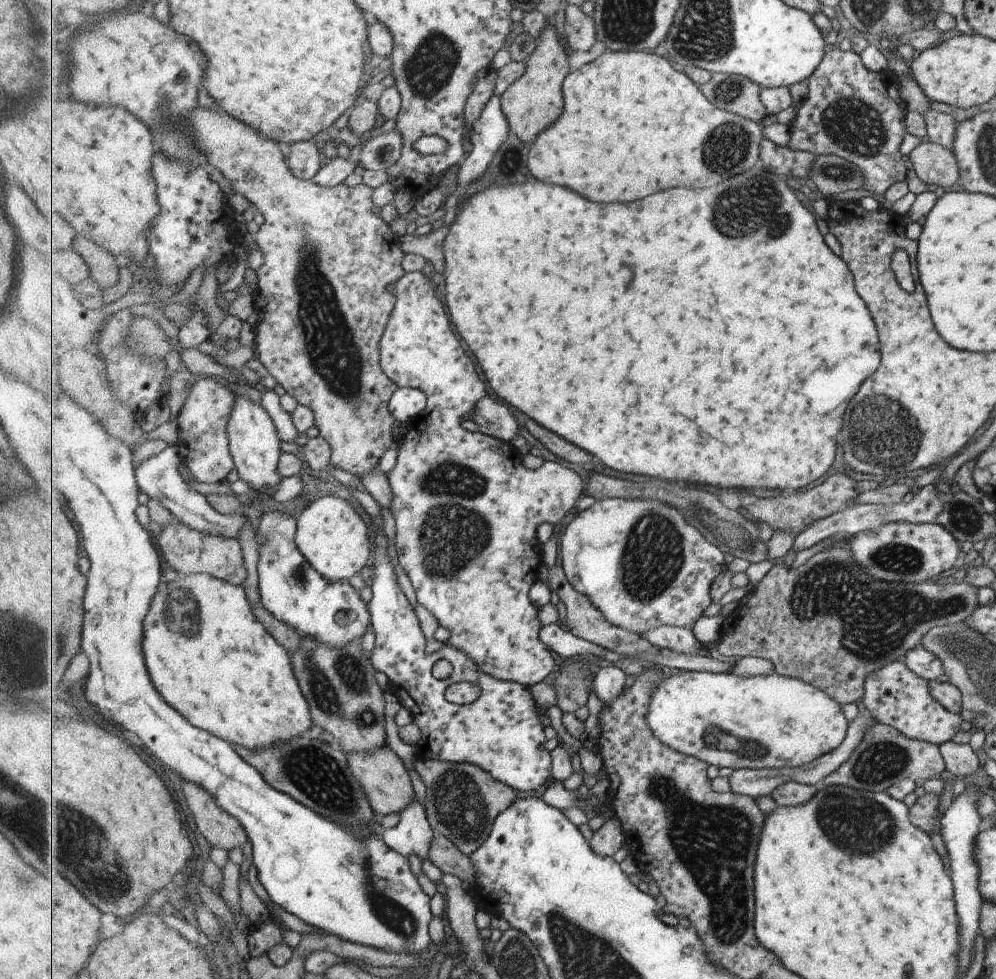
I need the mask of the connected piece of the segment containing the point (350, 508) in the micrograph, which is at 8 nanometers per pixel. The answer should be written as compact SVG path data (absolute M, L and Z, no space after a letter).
M327 495L312 503L299 516L297 543L302 554L324 575L333 581L348 581L360 573L372 556L370 524L362 518L358 508L342 498Z

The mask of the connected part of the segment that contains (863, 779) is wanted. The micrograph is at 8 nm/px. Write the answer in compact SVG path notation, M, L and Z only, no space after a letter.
M874 723L870 732L868 729L863 732L863 739L856 745L852 754L834 772L823 778L818 787L845 786L881 793L896 781L912 779L925 782L942 777L945 771L945 762L938 745L909 739L890 725Z

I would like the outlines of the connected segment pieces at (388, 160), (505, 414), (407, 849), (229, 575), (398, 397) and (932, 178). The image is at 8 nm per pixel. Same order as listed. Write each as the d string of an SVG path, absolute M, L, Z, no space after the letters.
M393 130L370 140L358 149L356 157L365 169L387 171L400 162L404 150L404 137Z
M485 396L477 404L477 411L473 412L473 420L483 433L503 441L516 438L520 432L520 422L516 420L514 412L504 402L496 402L494 396Z
M417 800L402 814L400 822L393 828L384 831L385 841L404 856L417 856L423 861L430 858L436 832L433 824Z
M176 518L172 525L163 529L158 543L162 547L164 559L180 576L206 573L239 587L242 587L242 584L248 580L246 558L244 558L244 550L238 539L204 534L186 526Z
M399 387L389 407L397 420L401 423L410 423L418 419L429 407L429 398L422 389Z
M932 141L920 143L906 156L906 160L924 184L935 186L939 191L954 186L960 180L953 151Z

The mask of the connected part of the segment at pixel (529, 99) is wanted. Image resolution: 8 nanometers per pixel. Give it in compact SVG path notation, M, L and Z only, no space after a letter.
M546 24L545 31L538 38L538 47L529 62L528 72L517 80L504 94L503 94L503 108L506 116L509 116L509 121L513 132L524 142L534 142L544 130L548 130L552 124L556 124L556 120L564 114L564 106L566 106L565 97L565 82L569 78L570 72L570 56L566 52L566 48L562 46L562 40L558 36L558 32L554 30L553 26Z

